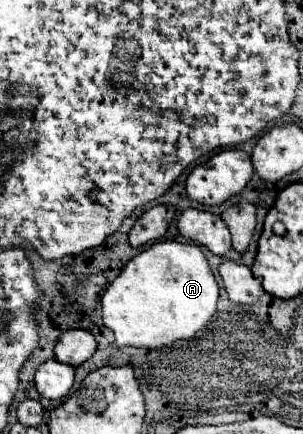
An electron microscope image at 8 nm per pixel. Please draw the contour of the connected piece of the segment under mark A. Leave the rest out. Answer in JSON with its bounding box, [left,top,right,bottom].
[100,241,218,351]

